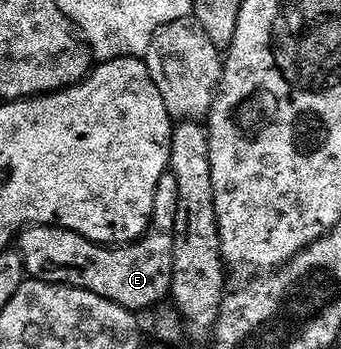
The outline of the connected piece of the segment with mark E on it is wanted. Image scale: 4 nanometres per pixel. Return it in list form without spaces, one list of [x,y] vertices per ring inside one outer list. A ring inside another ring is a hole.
[[[166,172],[156,187],[156,199],[152,203],[152,219],[146,234],[131,245],[111,247],[97,245],[95,241],[84,239],[71,229],[60,229],[52,225],[35,225],[27,228],[17,238],[16,245],[22,254],[22,262],[27,274],[33,280],[43,281],[49,285],[66,285],[69,289],[92,291],[92,295],[100,295],[112,303],[131,311],[150,309],[162,300],[171,296],[170,285],[174,281],[174,228],[176,227],[176,211],[178,210],[178,192],[173,173]]]

